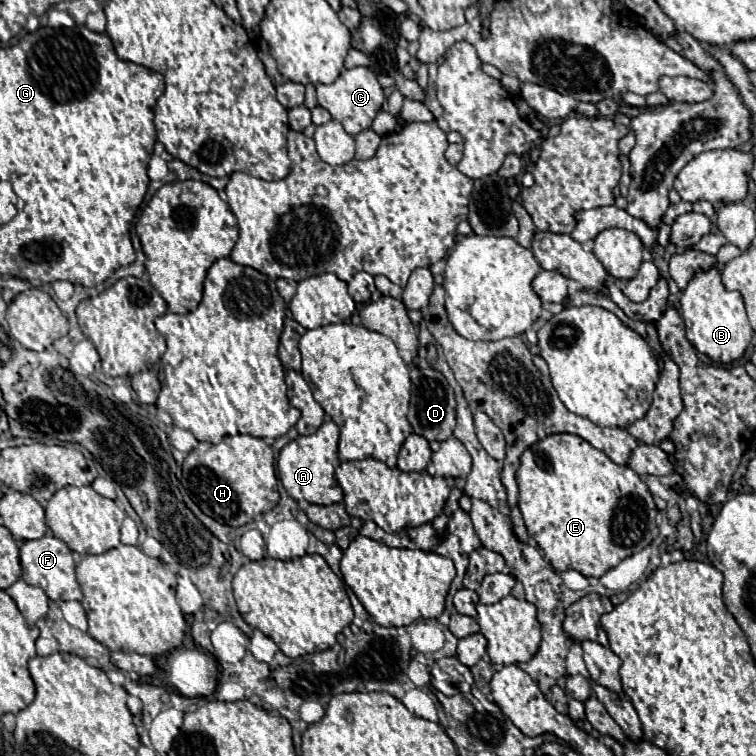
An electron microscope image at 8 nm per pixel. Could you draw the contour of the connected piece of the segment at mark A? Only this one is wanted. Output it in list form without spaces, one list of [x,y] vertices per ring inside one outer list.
[[[326,421],[322,427],[312,435],[300,435],[298,439],[290,441],[278,457],[278,475],[287,493],[295,500],[306,500],[316,505],[334,505],[340,503],[344,493],[334,477],[336,467],[340,465],[338,459],[338,437],[340,429],[336,423]]]

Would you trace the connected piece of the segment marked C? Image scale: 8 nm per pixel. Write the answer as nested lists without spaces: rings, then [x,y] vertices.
[[[354,67],[343,69],[340,77],[330,85],[316,85],[318,89],[318,105],[324,107],[336,121],[342,123],[346,133],[358,135],[360,131],[368,129],[376,113],[384,103],[384,93],[378,82],[377,75],[368,67]]]

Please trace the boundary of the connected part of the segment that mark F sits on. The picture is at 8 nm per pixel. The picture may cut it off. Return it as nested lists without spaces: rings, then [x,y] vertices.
[[[46,535],[36,541],[24,541],[20,549],[20,565],[22,565],[22,579],[30,585],[40,587],[52,601],[82,601],[82,591],[76,581],[76,565],[72,559],[72,551],[62,539]]]

